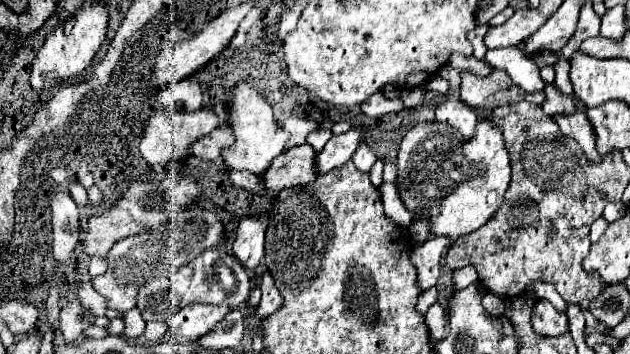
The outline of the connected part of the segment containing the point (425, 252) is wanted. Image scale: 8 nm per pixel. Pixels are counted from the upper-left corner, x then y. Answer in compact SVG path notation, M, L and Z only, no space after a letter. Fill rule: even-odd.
M431 237L425 241L425 245L415 245L411 249L411 261L419 273L419 283L423 283L423 289L429 289L437 283L441 257L447 247L449 241L445 237Z

